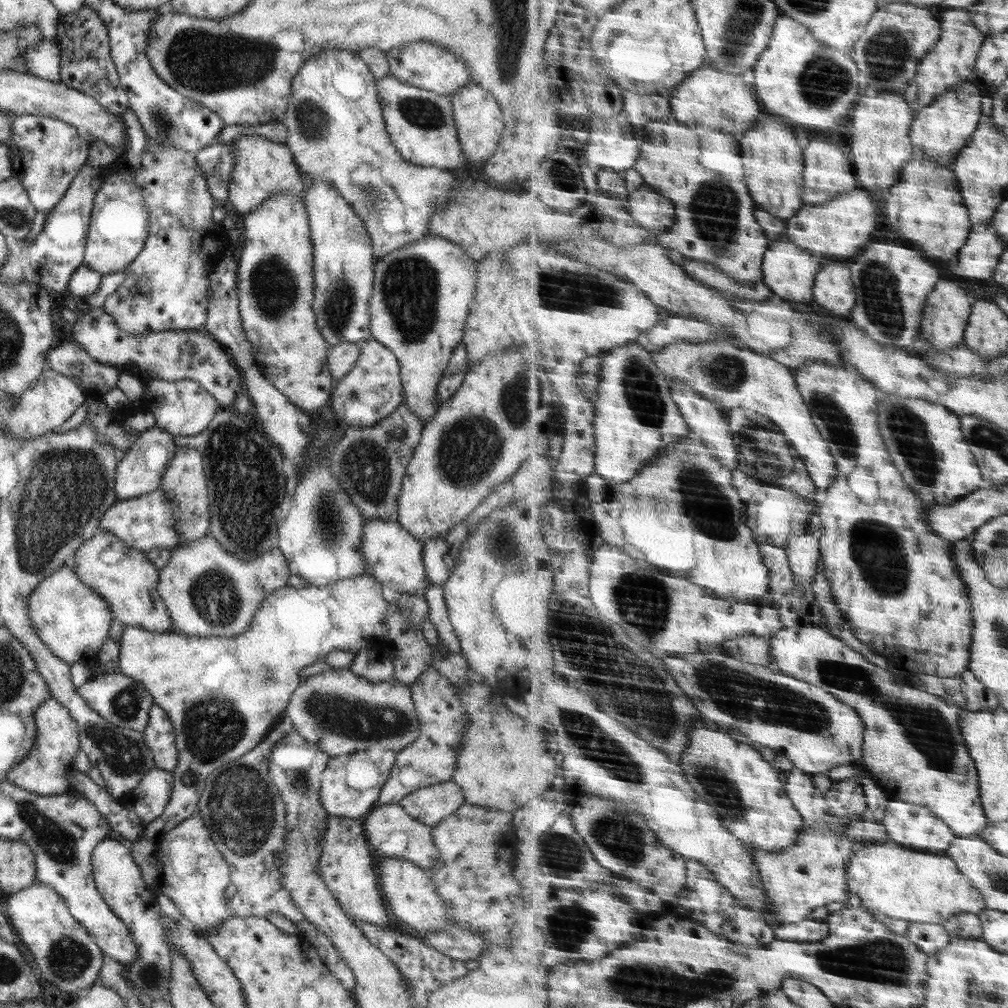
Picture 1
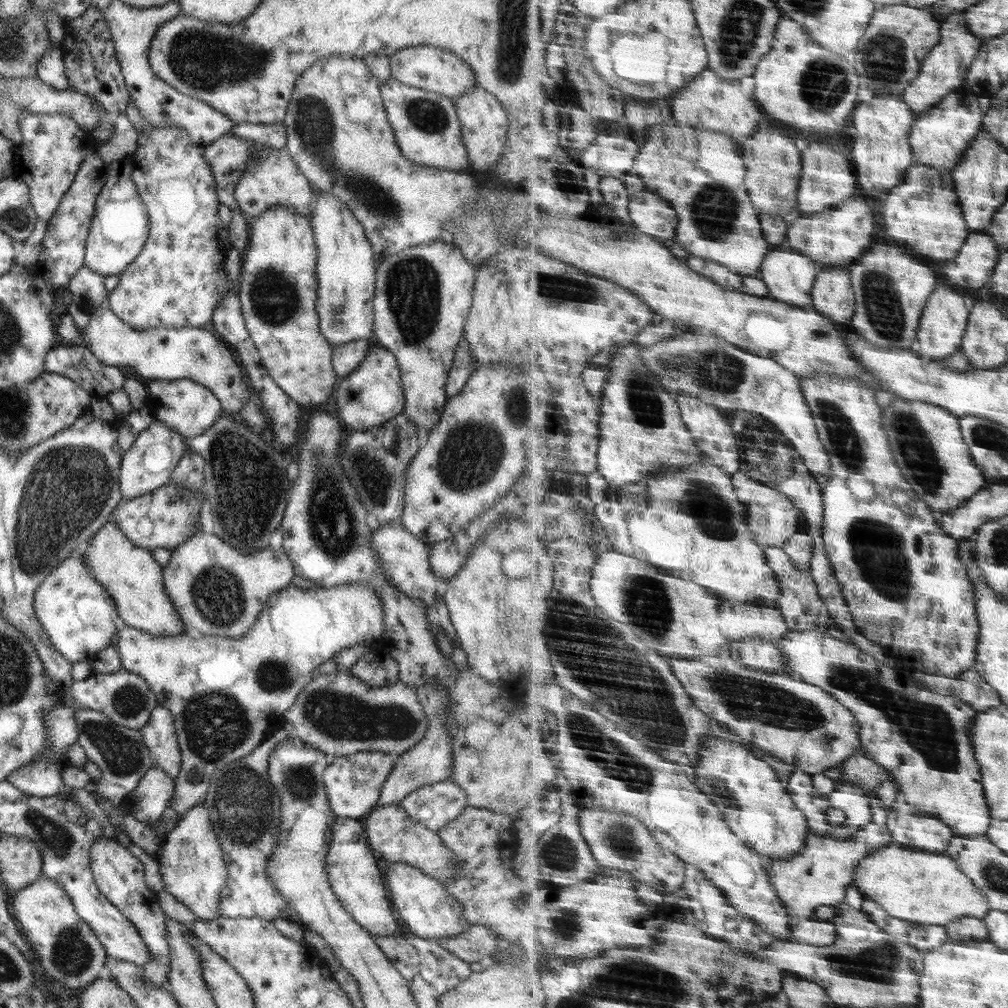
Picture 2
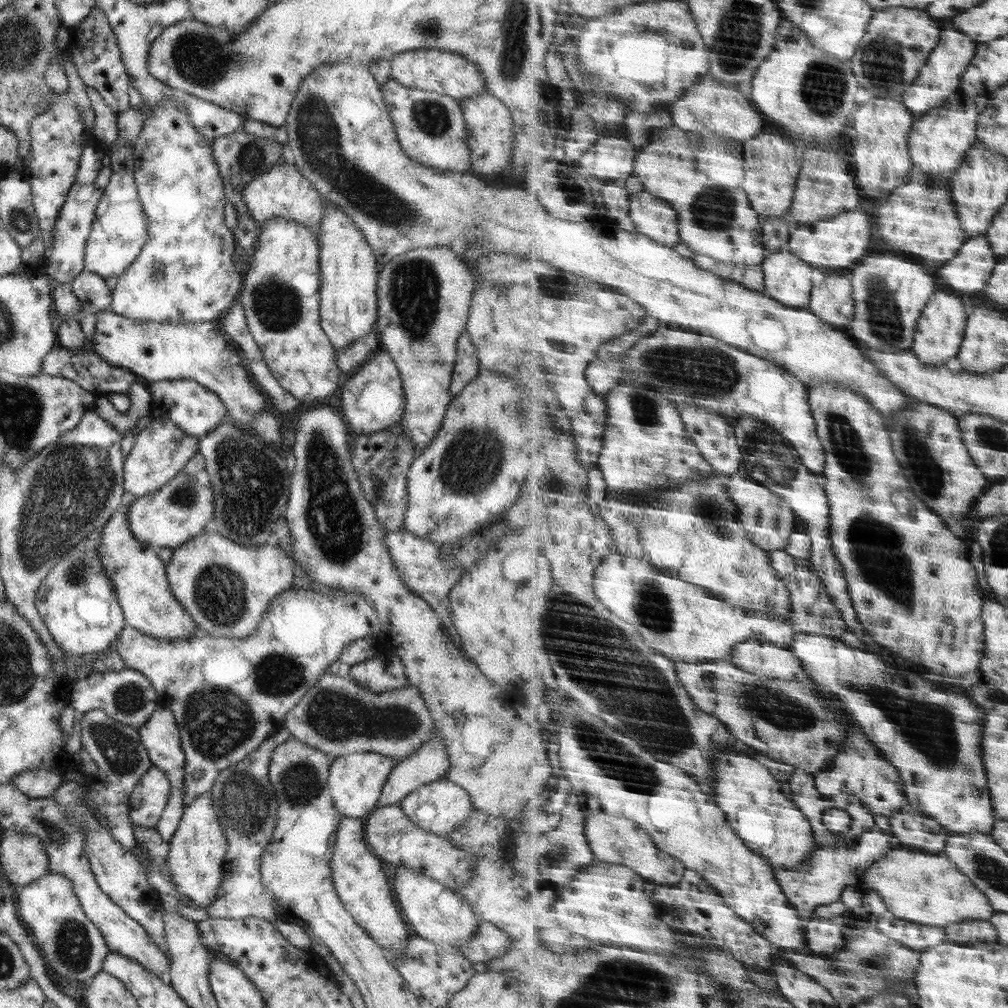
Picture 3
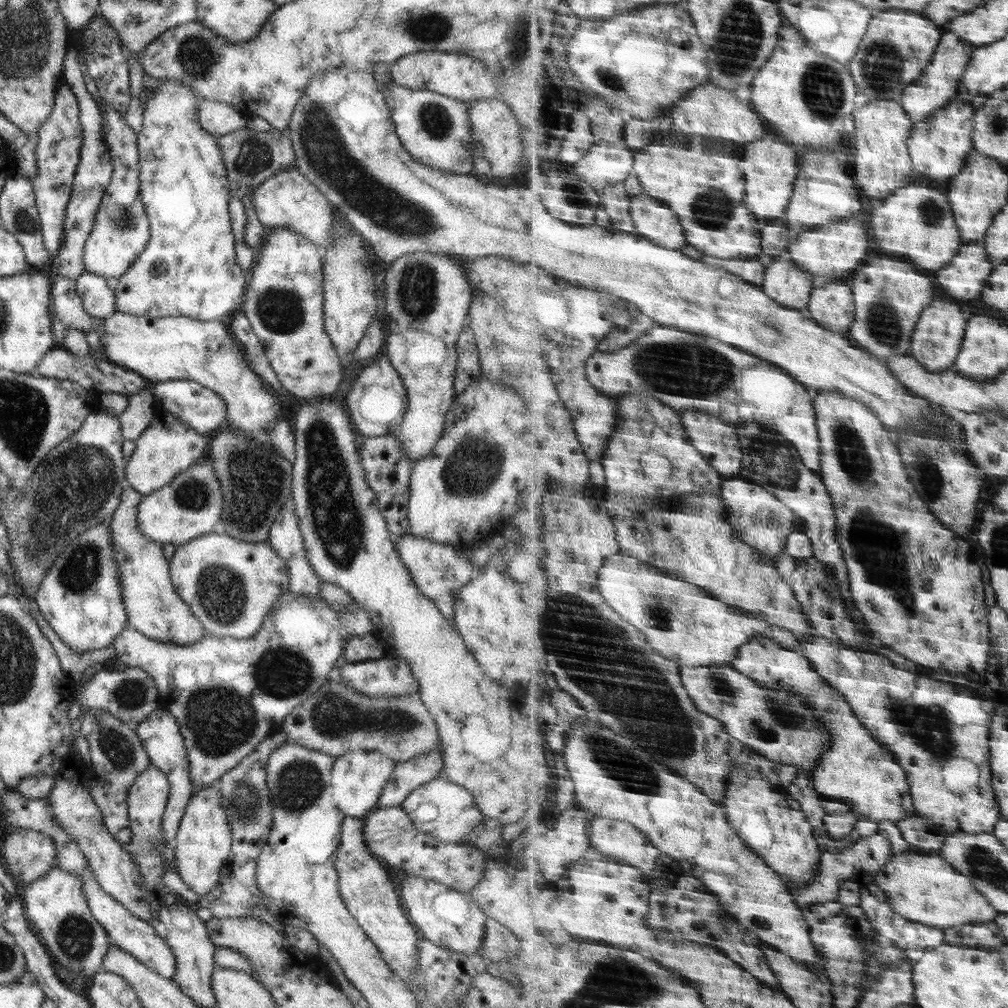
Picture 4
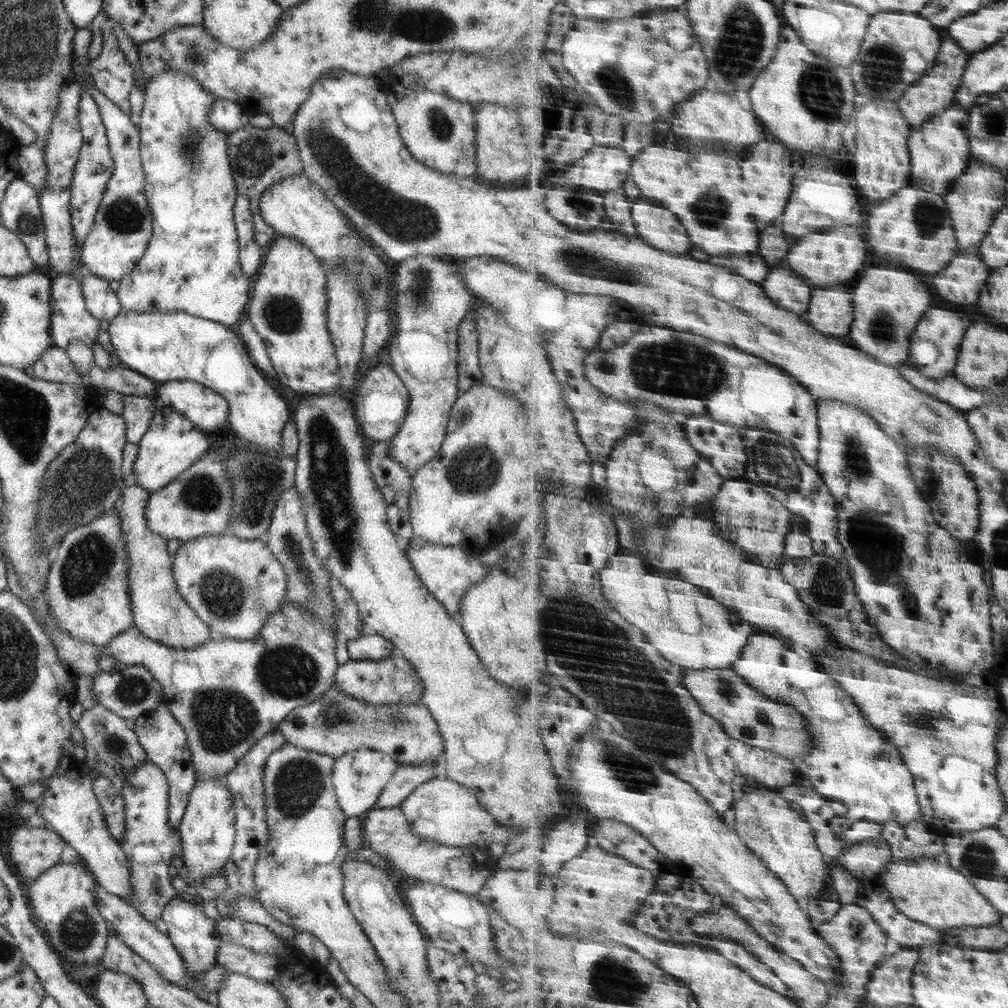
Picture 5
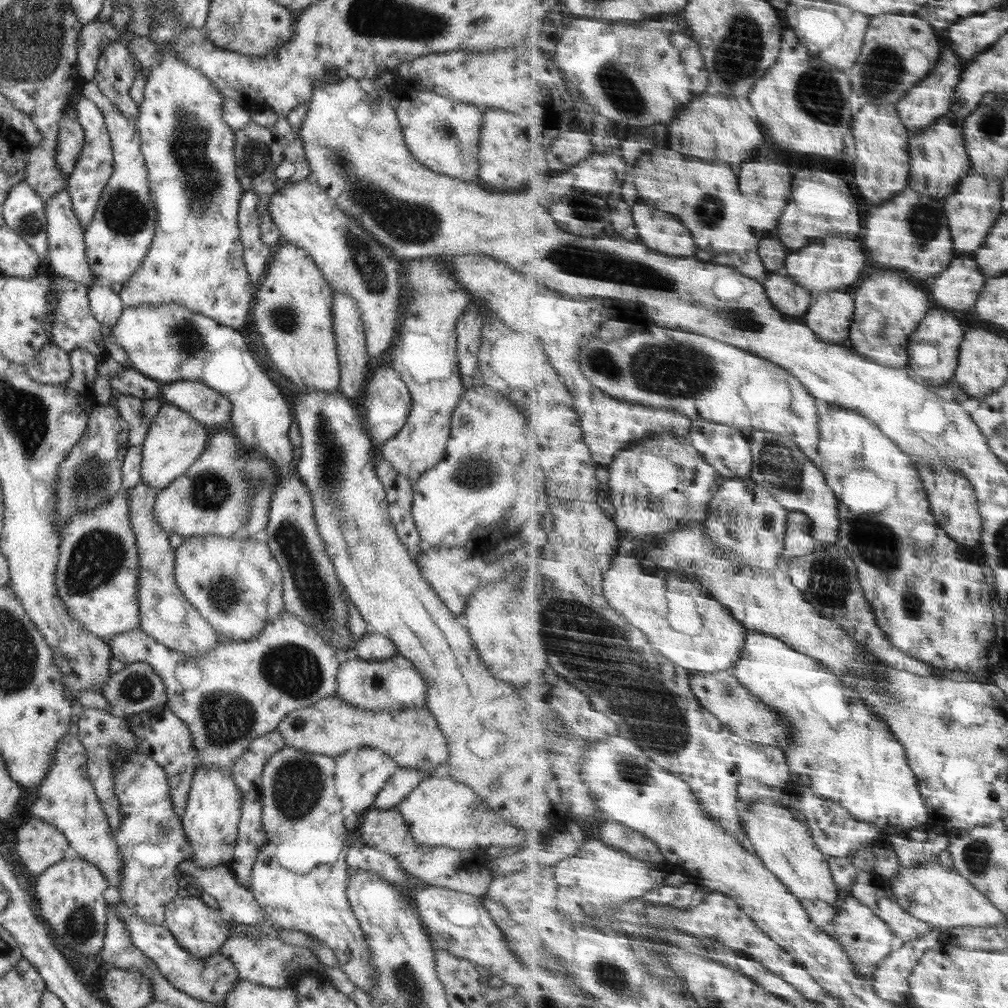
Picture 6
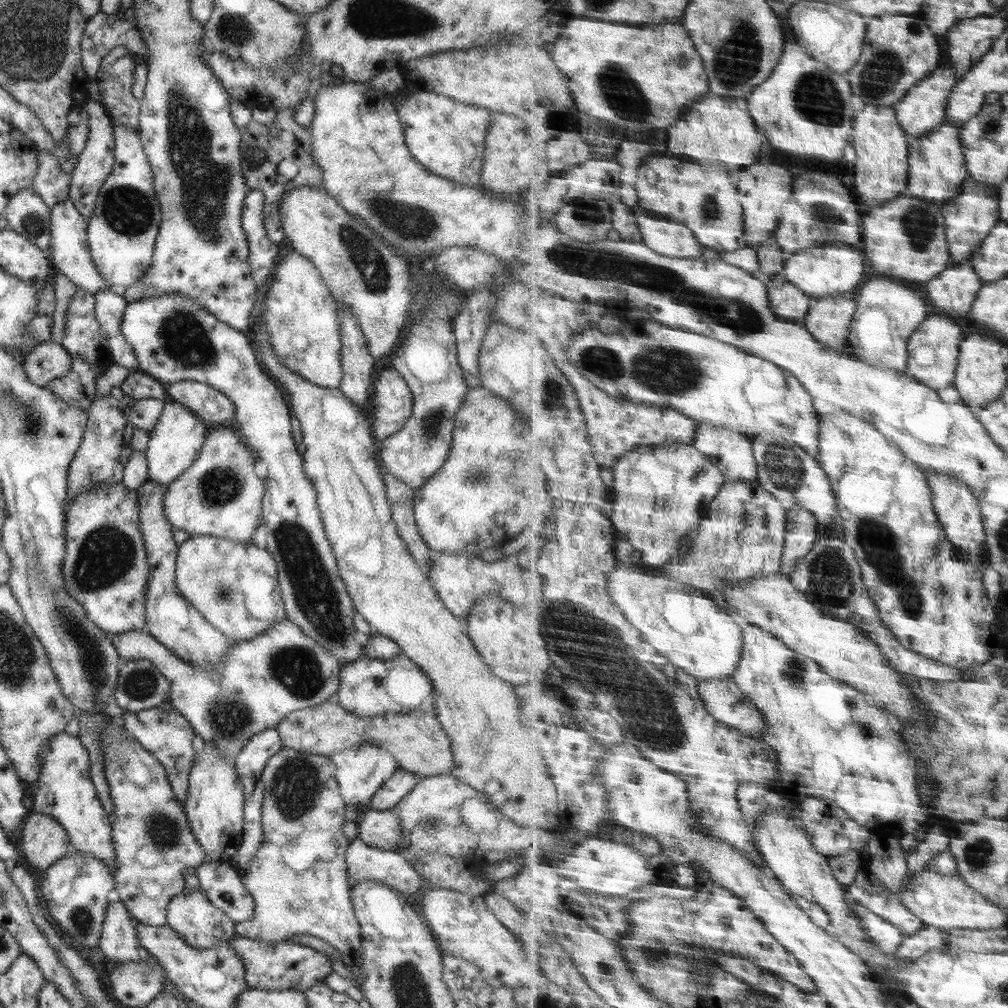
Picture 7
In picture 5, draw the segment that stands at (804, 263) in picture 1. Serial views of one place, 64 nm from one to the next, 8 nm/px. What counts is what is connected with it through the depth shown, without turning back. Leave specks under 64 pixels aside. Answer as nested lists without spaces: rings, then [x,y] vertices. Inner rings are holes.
[[[787,257],[783,264],[770,269],[768,277],[761,285],[772,301],[780,307],[800,315],[807,314],[814,288],[806,278],[791,270]]]

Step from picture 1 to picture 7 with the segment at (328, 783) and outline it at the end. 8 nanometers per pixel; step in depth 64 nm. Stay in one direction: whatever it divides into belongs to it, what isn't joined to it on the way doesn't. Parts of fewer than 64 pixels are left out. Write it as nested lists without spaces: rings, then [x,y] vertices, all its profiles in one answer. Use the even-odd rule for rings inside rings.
[[[361,742],[341,755],[334,755],[331,760],[335,763],[335,777],[338,794],[342,802],[350,808],[364,810],[368,808],[373,793],[387,780],[398,768],[395,759],[382,748],[368,742]]]

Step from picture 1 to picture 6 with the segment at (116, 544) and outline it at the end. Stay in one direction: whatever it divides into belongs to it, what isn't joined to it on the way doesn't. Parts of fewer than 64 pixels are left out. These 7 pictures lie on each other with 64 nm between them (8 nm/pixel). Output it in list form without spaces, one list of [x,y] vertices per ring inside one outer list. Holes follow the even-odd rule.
[[[139,483],[127,489],[129,526],[137,547],[138,587],[136,599],[138,604],[138,627],[155,642],[169,647],[185,656],[197,656],[208,653],[221,642],[221,636],[207,624],[201,615],[183,598],[174,581],[174,550],[171,549],[169,533],[160,528],[154,520],[152,508],[158,493],[145,484]]]

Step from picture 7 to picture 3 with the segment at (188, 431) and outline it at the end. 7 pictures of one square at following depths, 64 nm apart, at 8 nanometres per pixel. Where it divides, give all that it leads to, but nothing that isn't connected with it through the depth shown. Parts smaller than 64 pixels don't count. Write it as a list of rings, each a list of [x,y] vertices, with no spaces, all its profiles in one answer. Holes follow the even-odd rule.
[[[165,414],[151,415],[149,424],[134,437],[133,447],[122,464],[123,493],[134,497],[147,496],[169,483],[199,450],[199,437],[177,429]]]

